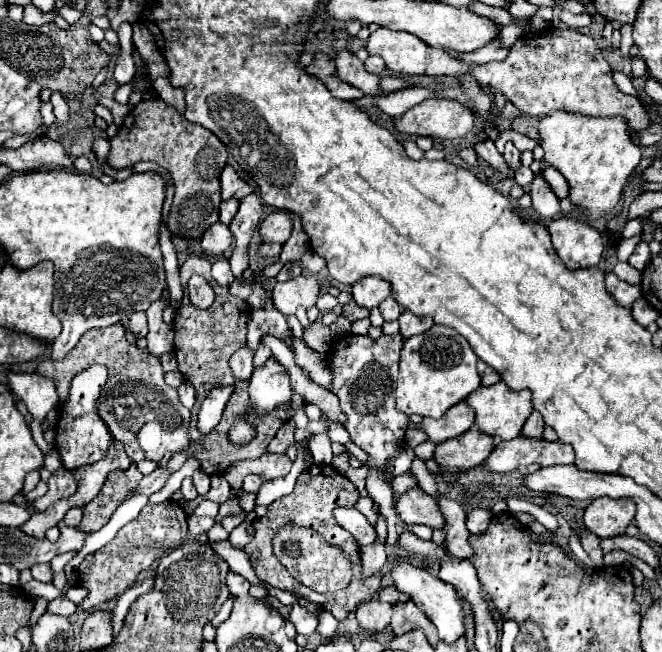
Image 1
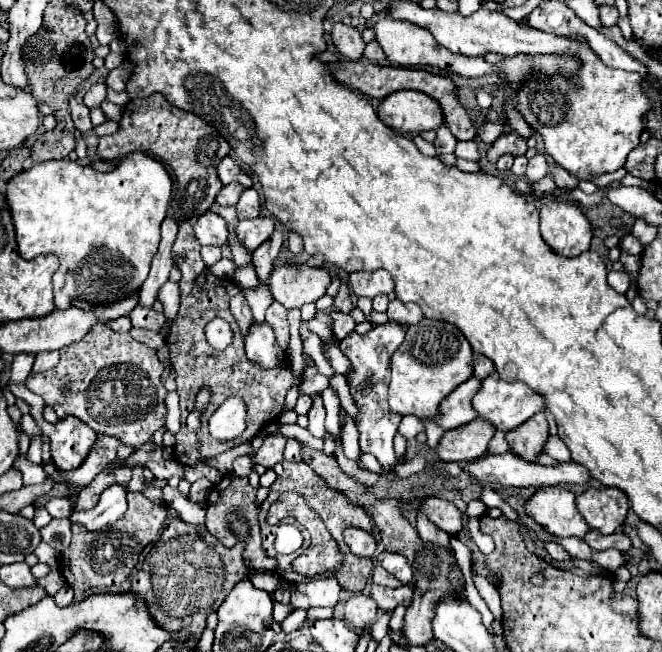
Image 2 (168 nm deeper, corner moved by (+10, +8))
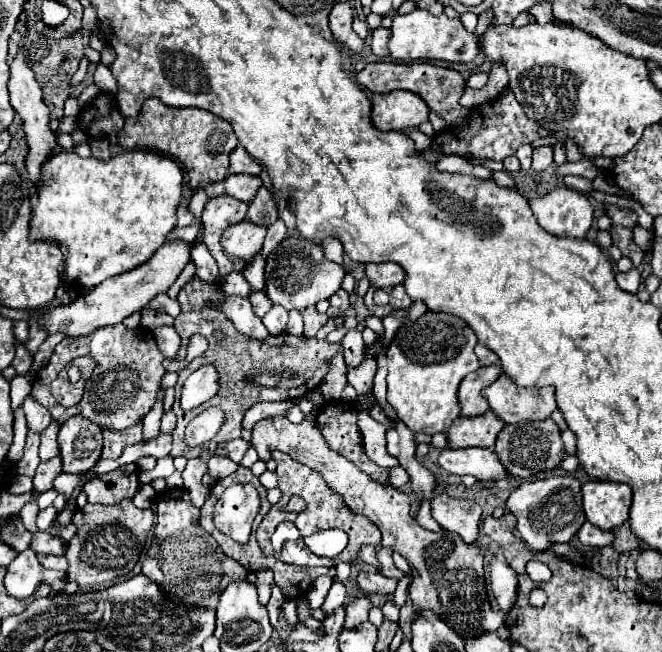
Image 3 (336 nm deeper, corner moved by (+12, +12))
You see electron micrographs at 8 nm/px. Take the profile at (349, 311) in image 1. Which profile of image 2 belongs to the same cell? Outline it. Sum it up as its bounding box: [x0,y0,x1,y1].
[334,286,352,314]

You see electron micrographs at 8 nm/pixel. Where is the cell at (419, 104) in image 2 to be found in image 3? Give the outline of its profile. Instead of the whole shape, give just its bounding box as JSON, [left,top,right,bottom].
[372,90,428,130]

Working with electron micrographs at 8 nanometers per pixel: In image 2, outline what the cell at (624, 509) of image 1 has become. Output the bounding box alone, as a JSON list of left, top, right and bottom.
[576,486,628,534]

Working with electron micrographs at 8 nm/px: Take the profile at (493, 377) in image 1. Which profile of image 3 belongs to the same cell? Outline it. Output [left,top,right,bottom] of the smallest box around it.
[476,344,498,366]

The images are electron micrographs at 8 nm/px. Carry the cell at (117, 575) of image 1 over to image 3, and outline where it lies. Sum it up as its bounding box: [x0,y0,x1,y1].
[66,500,154,590]

